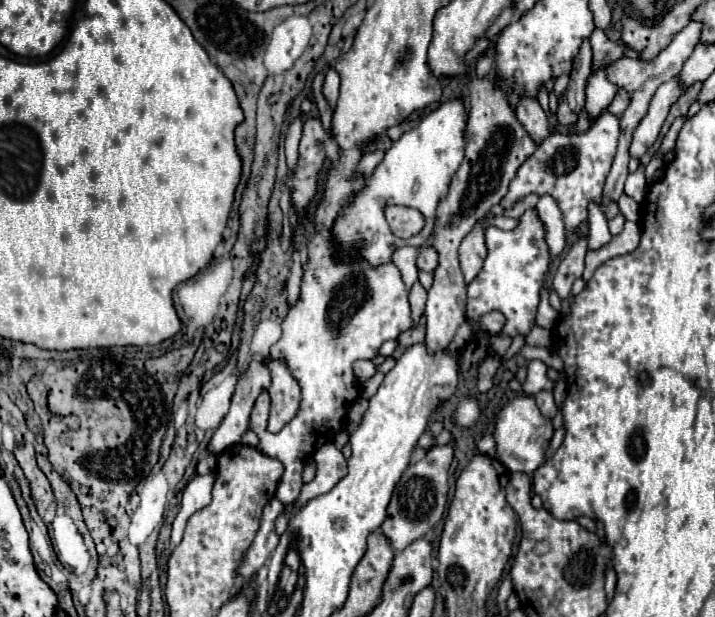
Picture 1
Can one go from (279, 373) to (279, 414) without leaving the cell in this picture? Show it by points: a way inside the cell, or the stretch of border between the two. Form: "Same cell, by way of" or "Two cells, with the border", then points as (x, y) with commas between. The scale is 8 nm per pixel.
Same cell, by way of (287, 395)

